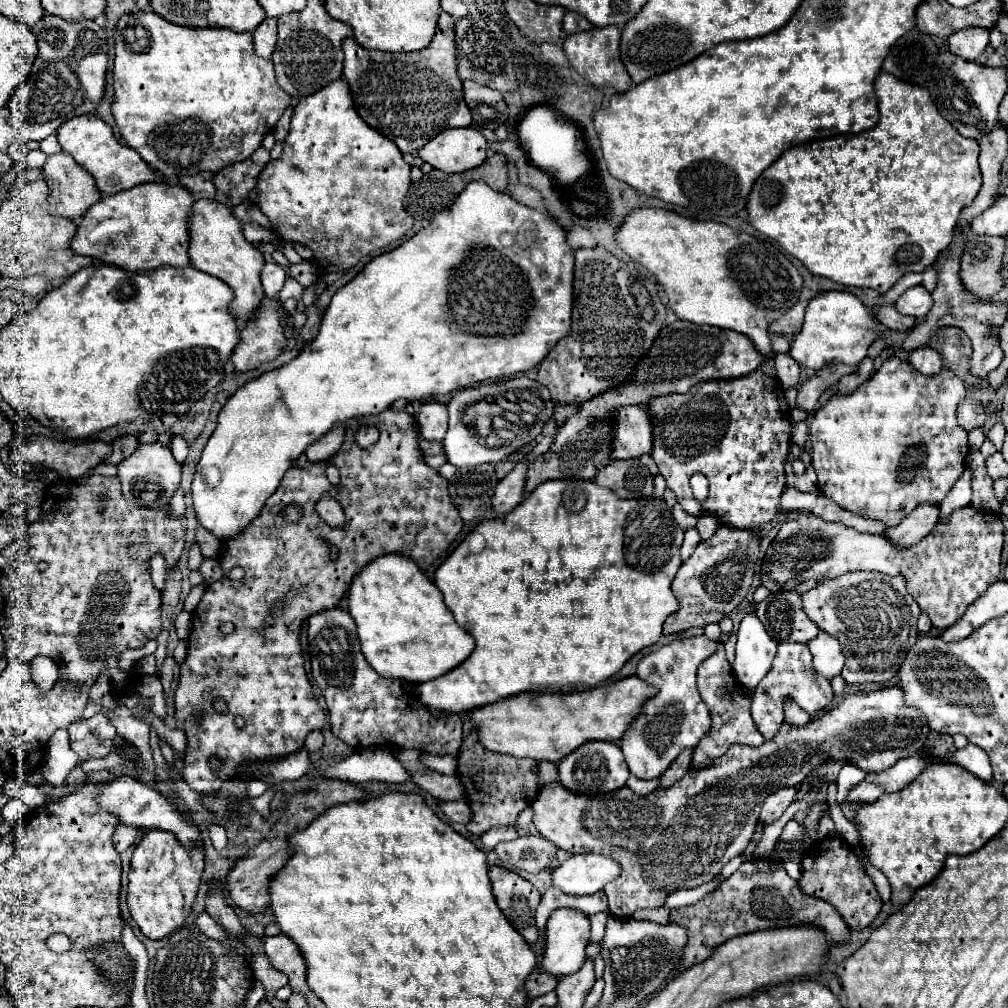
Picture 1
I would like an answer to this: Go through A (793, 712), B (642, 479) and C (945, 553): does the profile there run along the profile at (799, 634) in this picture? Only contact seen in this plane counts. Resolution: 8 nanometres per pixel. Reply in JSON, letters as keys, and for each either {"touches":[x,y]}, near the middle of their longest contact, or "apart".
{"A":"apart","B":"apart","C":{"touches":[782,590]}}

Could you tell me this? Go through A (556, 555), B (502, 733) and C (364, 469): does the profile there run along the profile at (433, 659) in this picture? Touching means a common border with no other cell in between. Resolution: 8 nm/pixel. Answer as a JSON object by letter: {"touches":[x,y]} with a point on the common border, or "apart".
{"A":{"touches":[460,626]},"B":"apart","C":{"touches":[379,557]}}

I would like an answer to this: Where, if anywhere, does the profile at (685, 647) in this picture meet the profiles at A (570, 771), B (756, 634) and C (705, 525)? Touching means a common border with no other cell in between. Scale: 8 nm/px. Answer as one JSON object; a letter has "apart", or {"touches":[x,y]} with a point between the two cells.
{"A":{"touches":[624,758]},"B":"apart","C":"apart"}

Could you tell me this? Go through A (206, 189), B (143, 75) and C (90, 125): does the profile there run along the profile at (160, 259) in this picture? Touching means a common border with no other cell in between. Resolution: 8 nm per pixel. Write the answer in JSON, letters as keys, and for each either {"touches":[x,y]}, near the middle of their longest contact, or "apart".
{"A":{"touches":[186,188]},"B":{"touches":[168,180]},"C":{"touches":[130,187]}}

